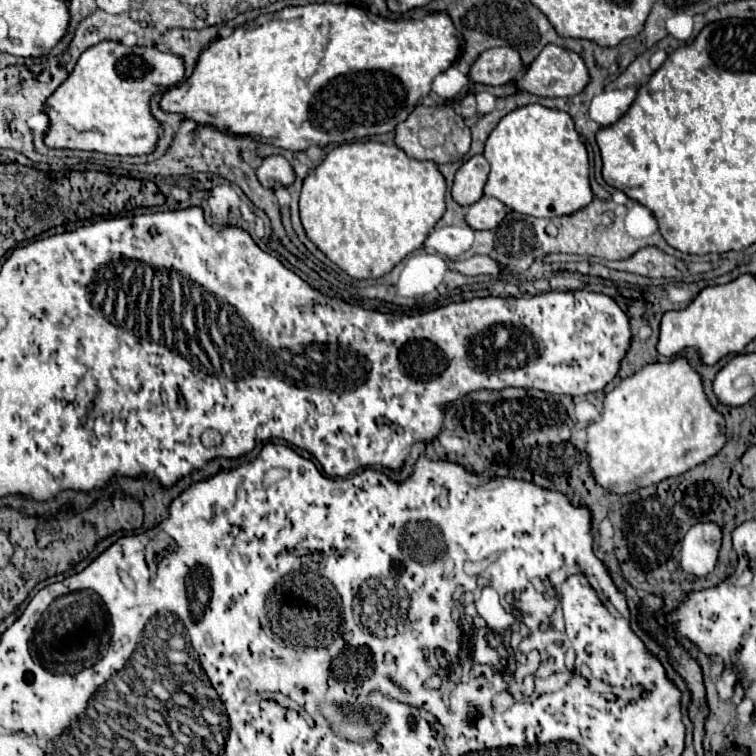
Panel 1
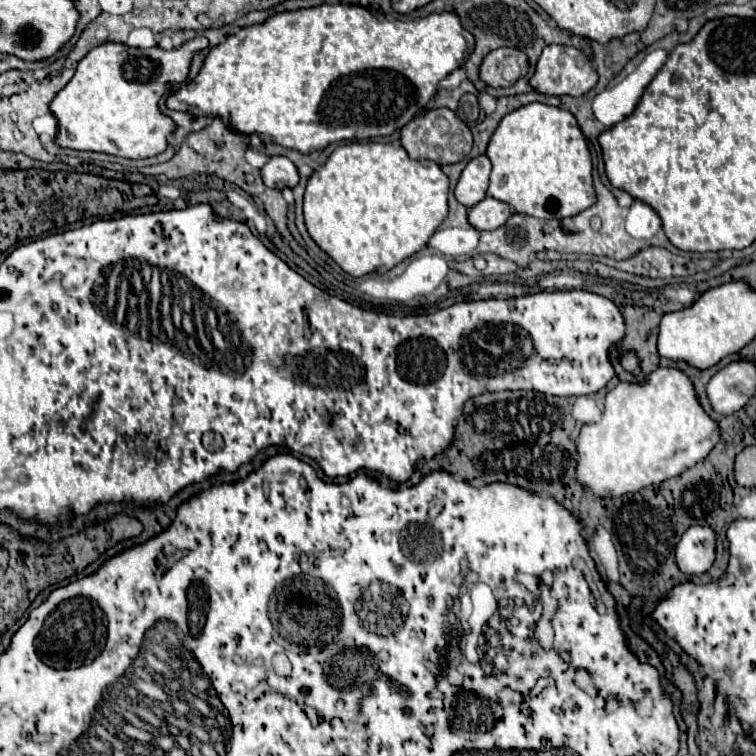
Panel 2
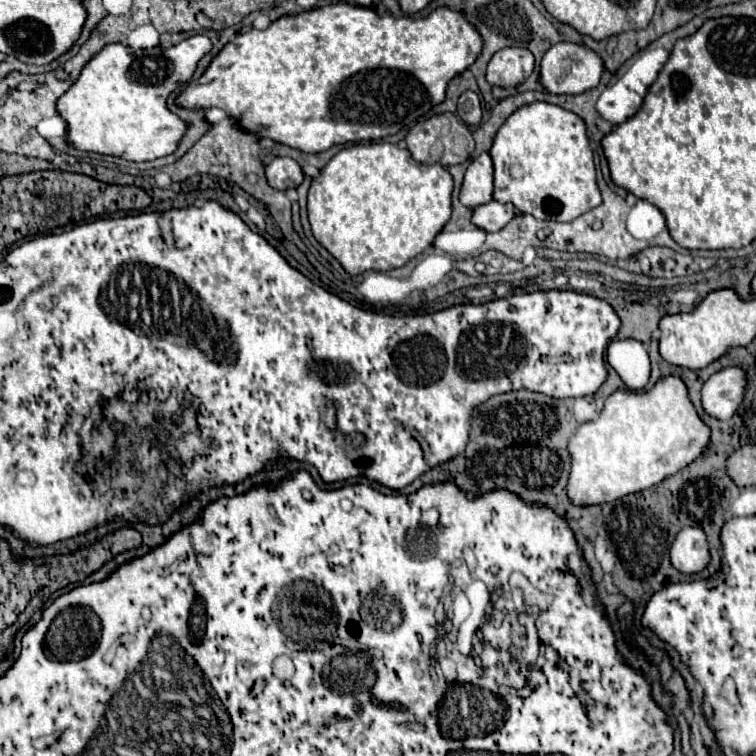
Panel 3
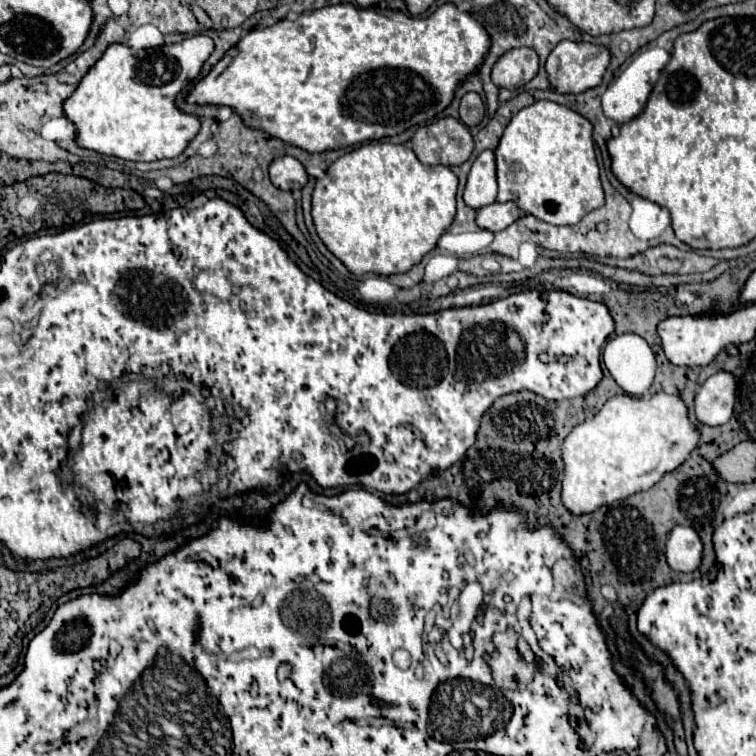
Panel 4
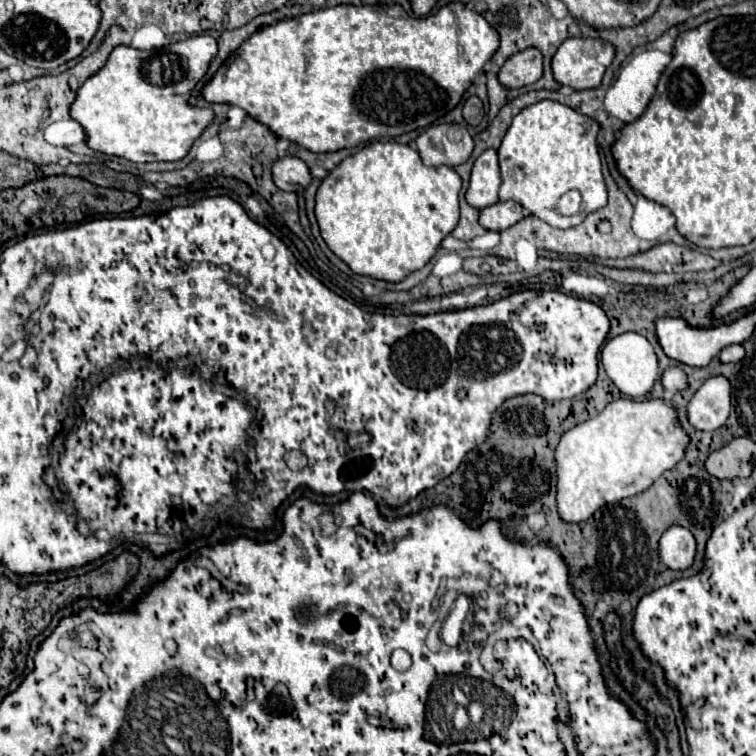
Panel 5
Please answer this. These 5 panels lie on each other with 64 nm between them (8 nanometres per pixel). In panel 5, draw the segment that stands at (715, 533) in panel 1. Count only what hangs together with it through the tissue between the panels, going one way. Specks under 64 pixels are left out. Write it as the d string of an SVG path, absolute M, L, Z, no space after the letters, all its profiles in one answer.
M670 526L660 538L660 558L670 570L688 570L696 556L696 538L684 526Z

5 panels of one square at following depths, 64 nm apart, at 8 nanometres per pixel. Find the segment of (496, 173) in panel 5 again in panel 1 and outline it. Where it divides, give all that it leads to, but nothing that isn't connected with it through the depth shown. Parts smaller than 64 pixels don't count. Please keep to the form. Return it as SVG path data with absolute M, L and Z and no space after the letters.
M482 154L472 156L458 168L452 184L452 198L460 206L470 206L482 198L482 188L488 178L488 168L490 166Z

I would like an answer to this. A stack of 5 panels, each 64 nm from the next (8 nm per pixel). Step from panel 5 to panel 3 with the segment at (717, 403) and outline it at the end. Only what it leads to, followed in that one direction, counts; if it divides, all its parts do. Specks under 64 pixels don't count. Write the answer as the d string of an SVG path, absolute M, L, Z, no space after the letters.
M736 366L724 368L712 374L708 382L704 382L702 406L710 416L718 420L728 420L744 402L746 388L748 388L748 380L742 368Z

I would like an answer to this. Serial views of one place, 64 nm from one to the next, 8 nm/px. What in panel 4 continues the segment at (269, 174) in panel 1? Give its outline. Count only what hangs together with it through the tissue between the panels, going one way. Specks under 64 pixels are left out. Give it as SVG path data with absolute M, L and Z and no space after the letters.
M278 156L272 160L268 172L272 184L280 190L300 190L308 182L304 166L292 156Z

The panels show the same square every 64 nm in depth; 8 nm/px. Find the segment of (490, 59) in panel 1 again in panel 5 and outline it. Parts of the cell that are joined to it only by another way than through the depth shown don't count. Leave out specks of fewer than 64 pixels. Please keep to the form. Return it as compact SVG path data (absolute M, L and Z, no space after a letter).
M526 48L524 52L516 52L516 56L510 56L504 62L504 68L500 68L498 72L498 80L506 88L522 88L522 86L534 84L540 76L542 76L542 54L536 48Z

